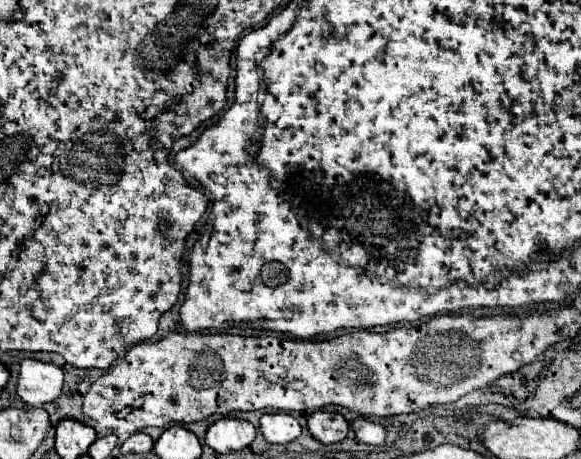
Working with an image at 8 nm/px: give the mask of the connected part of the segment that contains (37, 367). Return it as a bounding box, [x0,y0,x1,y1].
[17,358,63,406]

